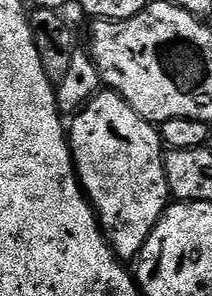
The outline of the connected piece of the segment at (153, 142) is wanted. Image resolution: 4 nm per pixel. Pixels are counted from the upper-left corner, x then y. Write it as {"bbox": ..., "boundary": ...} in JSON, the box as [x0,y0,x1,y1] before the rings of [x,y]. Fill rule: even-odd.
{"bbox":[69,89,172,260],"boundary":[[[103,89],[96,93],[81,111],[75,112],[69,123],[69,142],[79,185],[83,188],[87,200],[91,202],[95,216],[99,218],[99,228],[115,251],[116,259],[138,260],[145,241],[149,241],[149,233],[153,233],[157,221],[167,210],[172,198],[165,177],[165,144],[160,128],[138,115],[133,105],[129,105],[129,101],[125,101],[117,92]]]}

